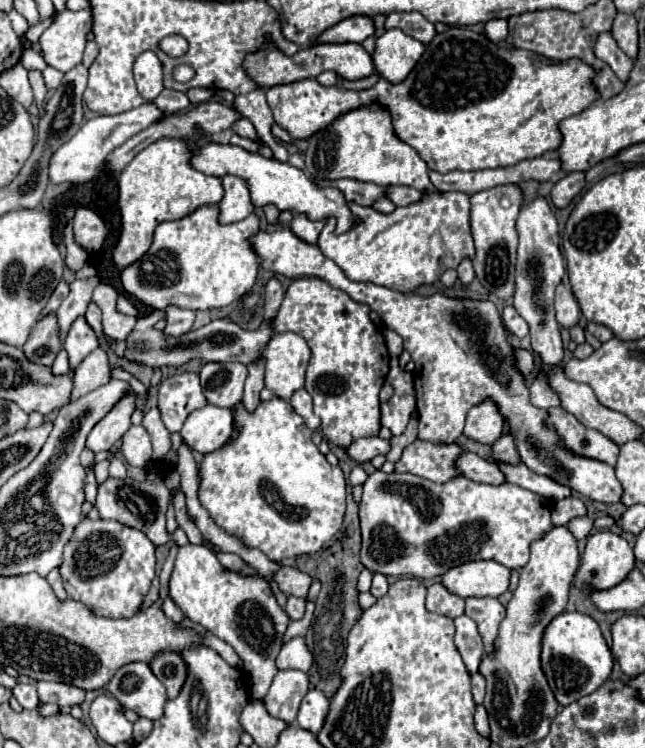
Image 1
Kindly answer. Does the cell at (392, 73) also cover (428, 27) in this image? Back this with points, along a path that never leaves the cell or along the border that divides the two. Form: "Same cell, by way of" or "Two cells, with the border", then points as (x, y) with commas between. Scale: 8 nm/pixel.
Two cells, with the border (386, 30), (399, 28), (408, 36), (412, 36), (412, 38), (419, 40), (420, 42), (422, 42), (422, 44), (425, 45)

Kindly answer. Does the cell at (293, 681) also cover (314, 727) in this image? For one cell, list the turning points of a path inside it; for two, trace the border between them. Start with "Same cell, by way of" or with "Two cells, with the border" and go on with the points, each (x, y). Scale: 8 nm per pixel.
Two cells, with the border (295, 725), (300, 704), (302, 703), (304, 696), (306, 696), (306, 694), (309, 692), (310, 688)

